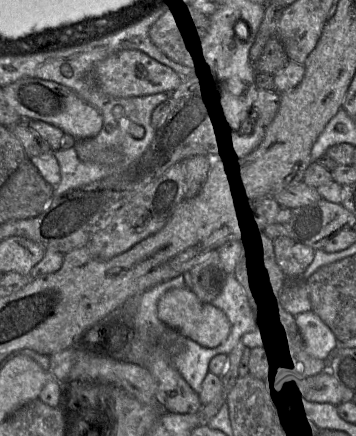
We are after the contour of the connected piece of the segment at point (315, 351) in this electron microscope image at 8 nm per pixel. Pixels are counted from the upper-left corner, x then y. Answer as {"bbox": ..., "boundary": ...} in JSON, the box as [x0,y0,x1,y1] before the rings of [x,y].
{"bbox":[299,310,339,369],"boundary":[[[312,310],[299,314],[299,325],[305,341],[307,352],[314,358],[328,361],[328,369],[329,369],[329,358],[332,356],[333,352],[339,345],[339,342],[334,333],[332,332],[332,330]]]}

